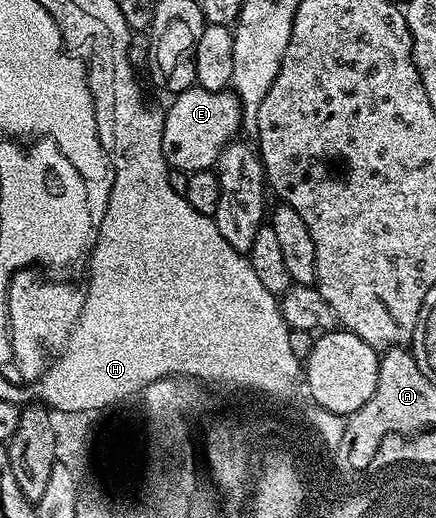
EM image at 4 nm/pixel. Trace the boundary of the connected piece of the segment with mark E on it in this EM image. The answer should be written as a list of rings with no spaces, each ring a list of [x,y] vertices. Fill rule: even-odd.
[[[193,87],[175,94],[172,106],[162,117],[164,130],[162,151],[169,169],[181,169],[190,174],[212,169],[222,151],[241,132],[240,101],[231,91],[206,91]]]

